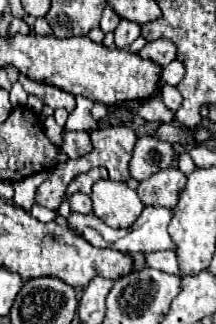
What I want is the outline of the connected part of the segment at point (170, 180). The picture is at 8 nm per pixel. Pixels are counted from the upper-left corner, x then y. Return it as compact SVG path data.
M167 168L153 174L149 180L139 182L137 194L145 206L175 208L187 176L179 168Z

